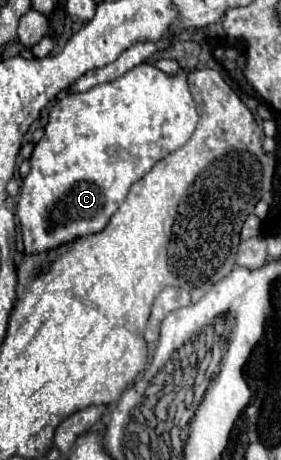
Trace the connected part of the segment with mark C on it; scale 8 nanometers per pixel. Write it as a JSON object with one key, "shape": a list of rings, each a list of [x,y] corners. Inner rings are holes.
{"shape":[[[143,63],[115,81],[95,85],[83,93],[65,93],[55,101],[45,125],[45,135],[33,149],[31,171],[21,183],[17,203],[17,217],[27,255],[45,253],[79,237],[103,231],[121,201],[125,201],[133,181],[139,181],[161,157],[189,141],[199,115],[185,77],[187,71],[165,75],[157,67]]]}

